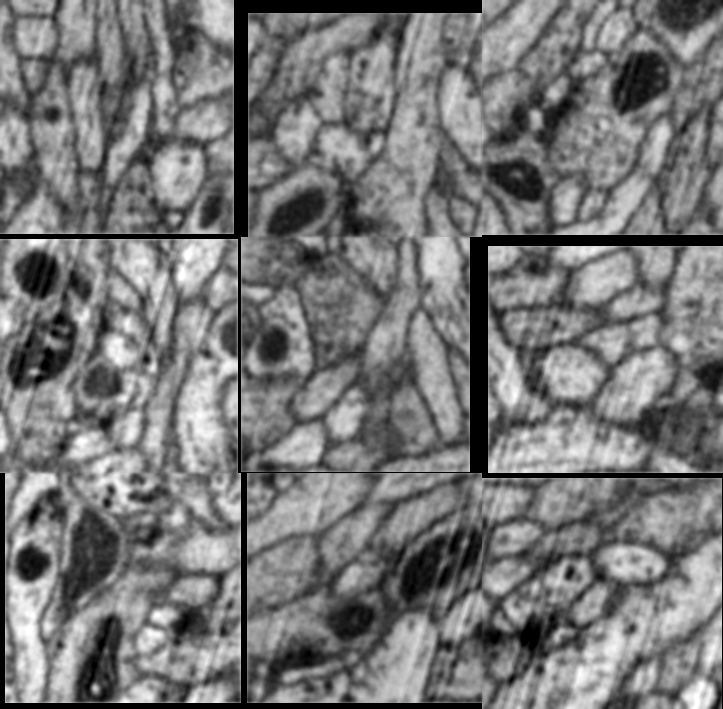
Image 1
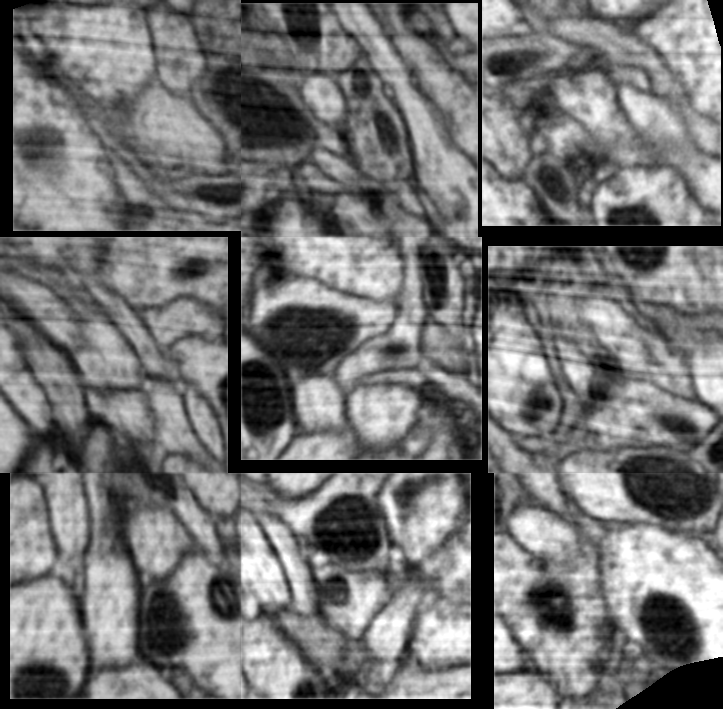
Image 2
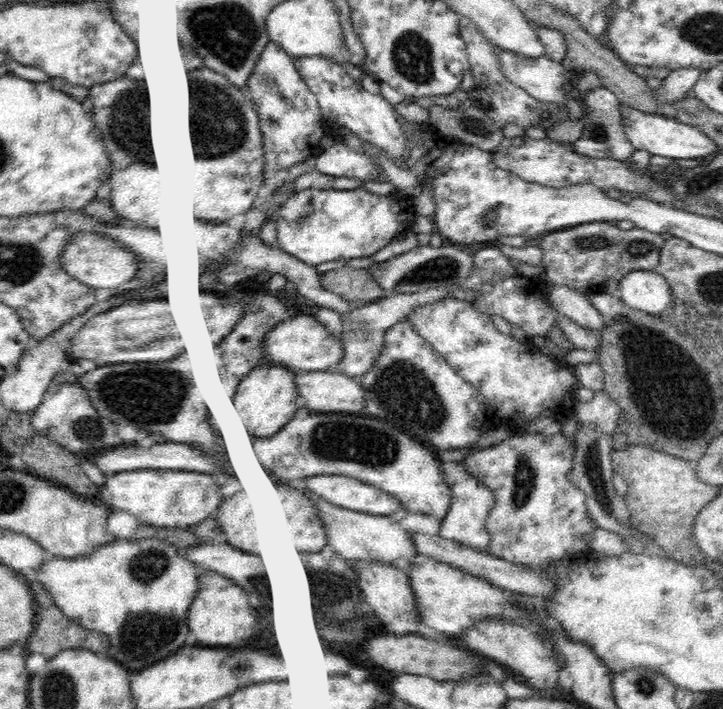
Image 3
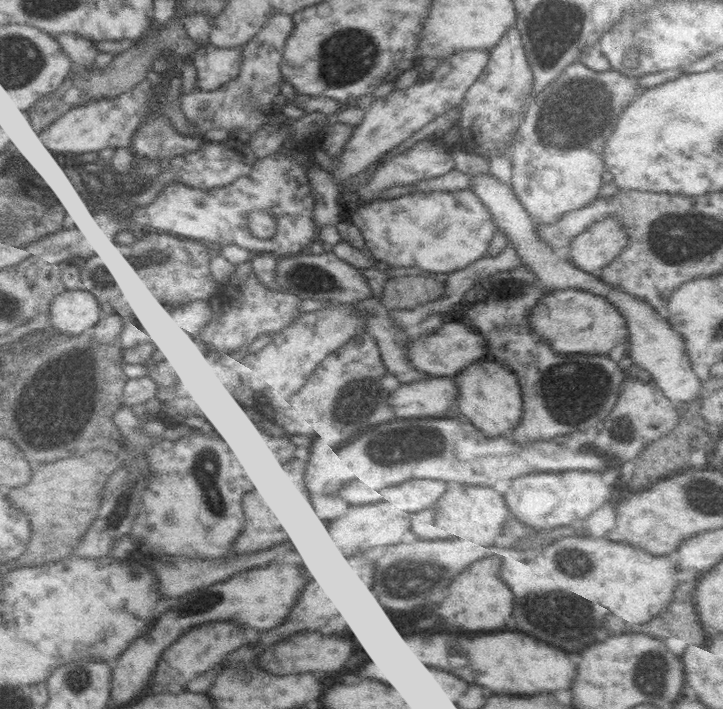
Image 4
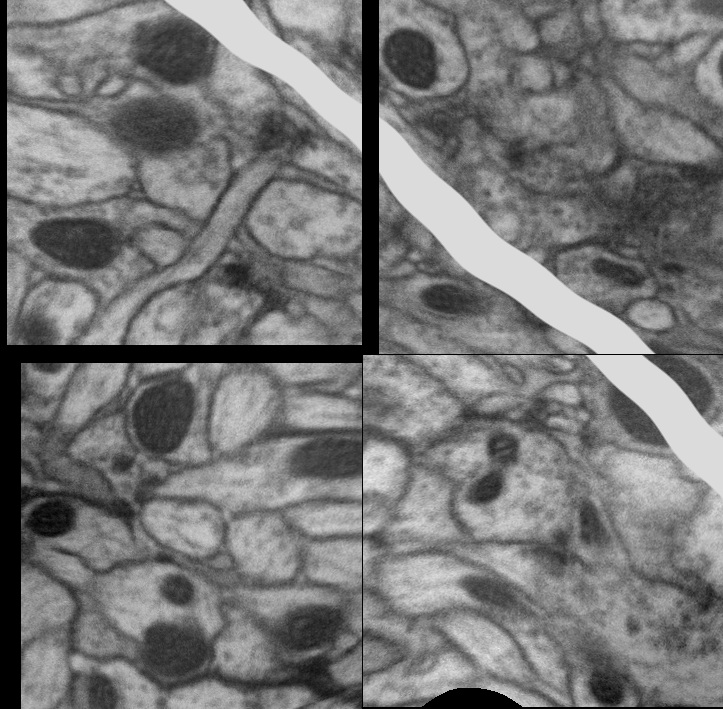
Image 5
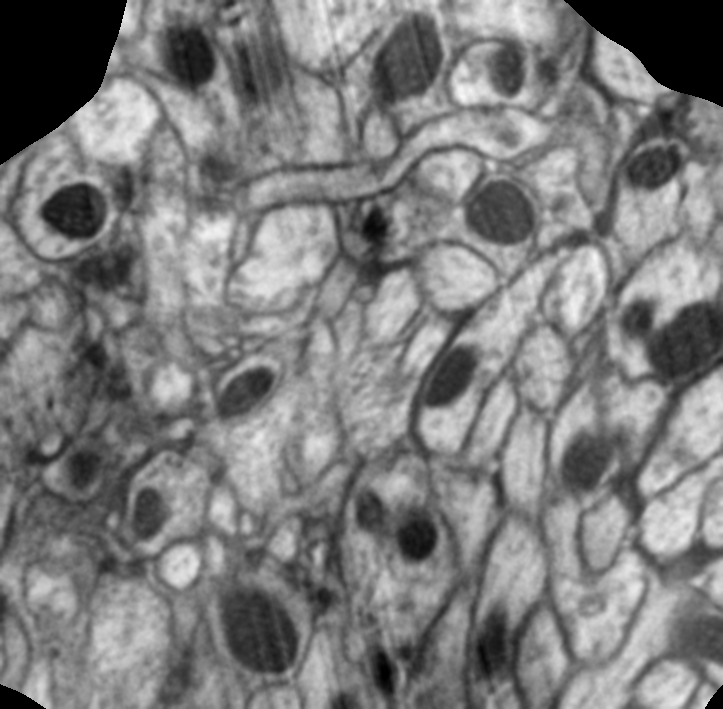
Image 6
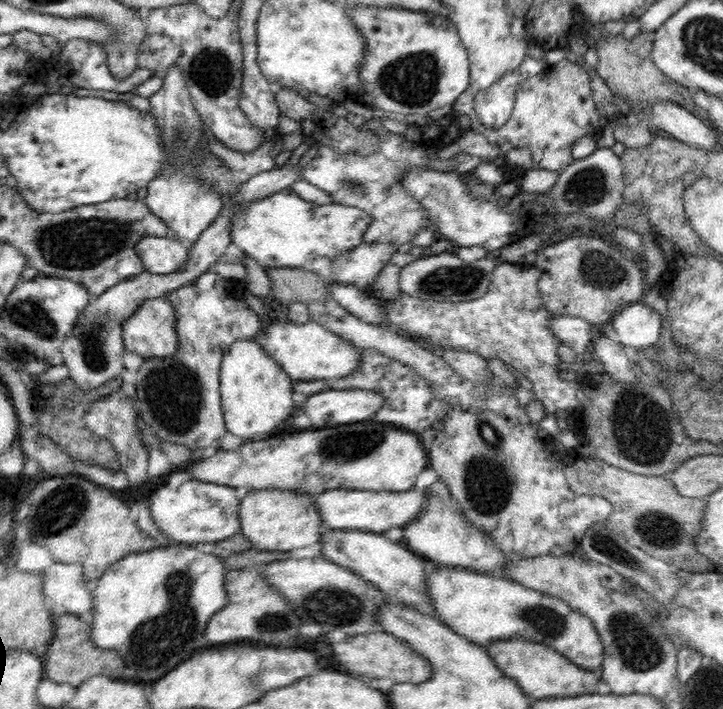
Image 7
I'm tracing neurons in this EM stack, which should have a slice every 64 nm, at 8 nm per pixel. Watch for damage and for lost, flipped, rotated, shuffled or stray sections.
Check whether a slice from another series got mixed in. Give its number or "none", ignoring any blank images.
1

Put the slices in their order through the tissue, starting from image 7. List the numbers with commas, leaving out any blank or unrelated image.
7, 6, 5, 4, 3, 2

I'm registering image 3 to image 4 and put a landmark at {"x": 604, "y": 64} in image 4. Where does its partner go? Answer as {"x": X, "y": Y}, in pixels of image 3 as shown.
{"x": 127, "y": 75}

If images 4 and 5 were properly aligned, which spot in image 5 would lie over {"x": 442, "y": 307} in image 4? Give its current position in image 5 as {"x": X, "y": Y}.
{"x": 285, "y": 294}

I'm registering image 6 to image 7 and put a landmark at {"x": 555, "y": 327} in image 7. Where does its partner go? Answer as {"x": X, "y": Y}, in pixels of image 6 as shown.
{"x": 227, "y": 499}

